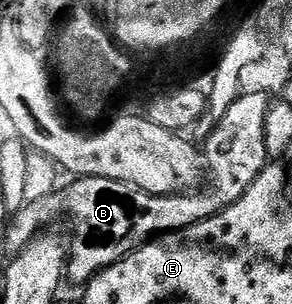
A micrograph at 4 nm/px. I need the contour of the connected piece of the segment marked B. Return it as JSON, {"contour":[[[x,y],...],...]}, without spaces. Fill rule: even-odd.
{"contour":[[[243,93],[233,103],[231,110],[223,114],[215,130],[204,137],[203,159],[209,185],[206,183],[184,194],[153,196],[134,184],[119,182],[115,178],[83,176],[72,181],[73,185],[62,194],[61,200],[57,200],[56,195],[47,196],[26,203],[24,208],[17,211],[21,215],[21,240],[32,240],[46,227],[44,224],[48,220],[55,219],[60,212],[66,212],[73,219],[73,240],[71,236],[67,244],[65,274],[70,281],[88,282],[142,244],[171,232],[182,232],[219,214],[227,206],[239,202],[255,178],[259,178],[266,164],[270,163],[271,157],[263,134],[270,103],[266,93]]]}

